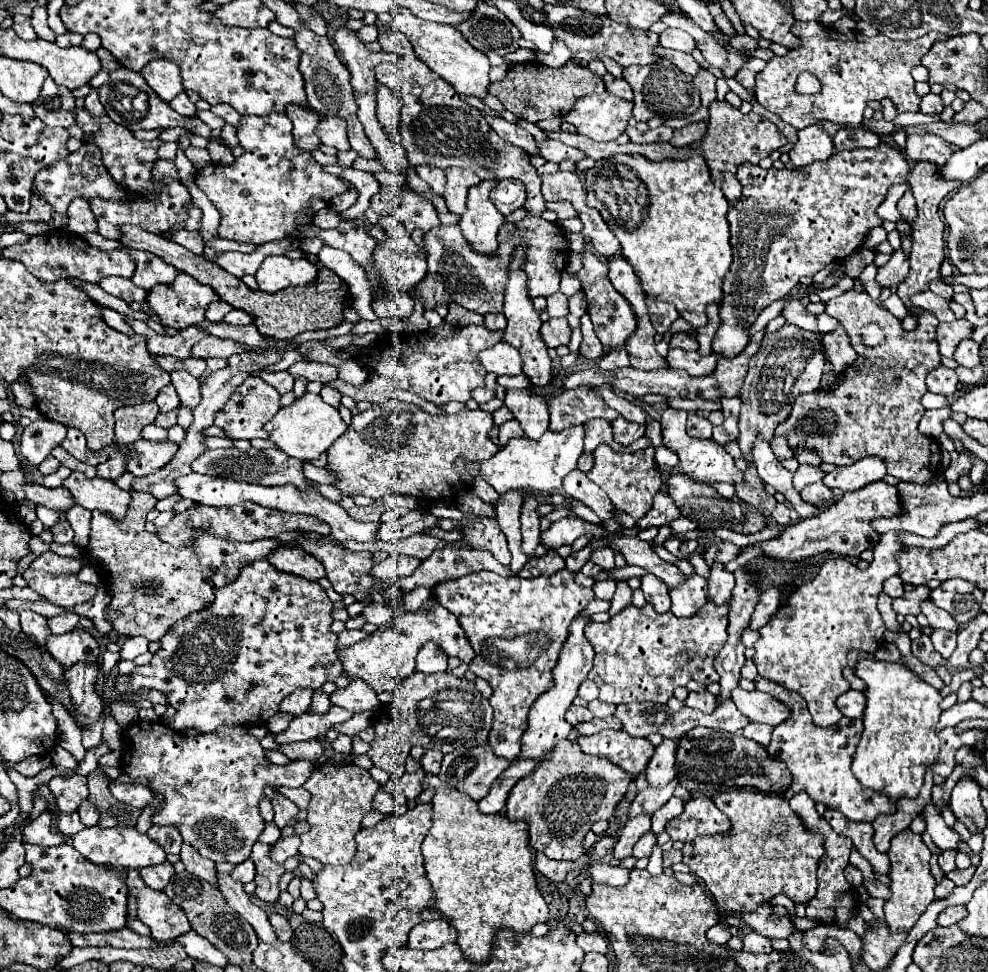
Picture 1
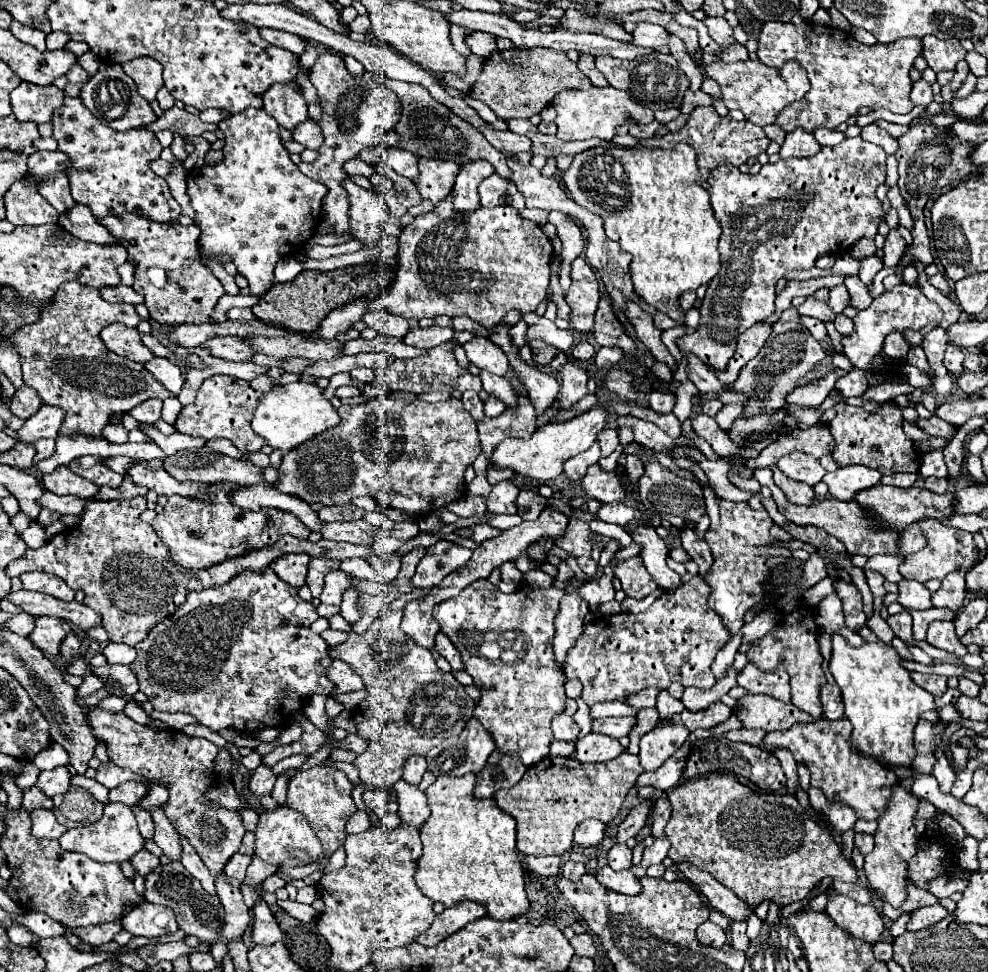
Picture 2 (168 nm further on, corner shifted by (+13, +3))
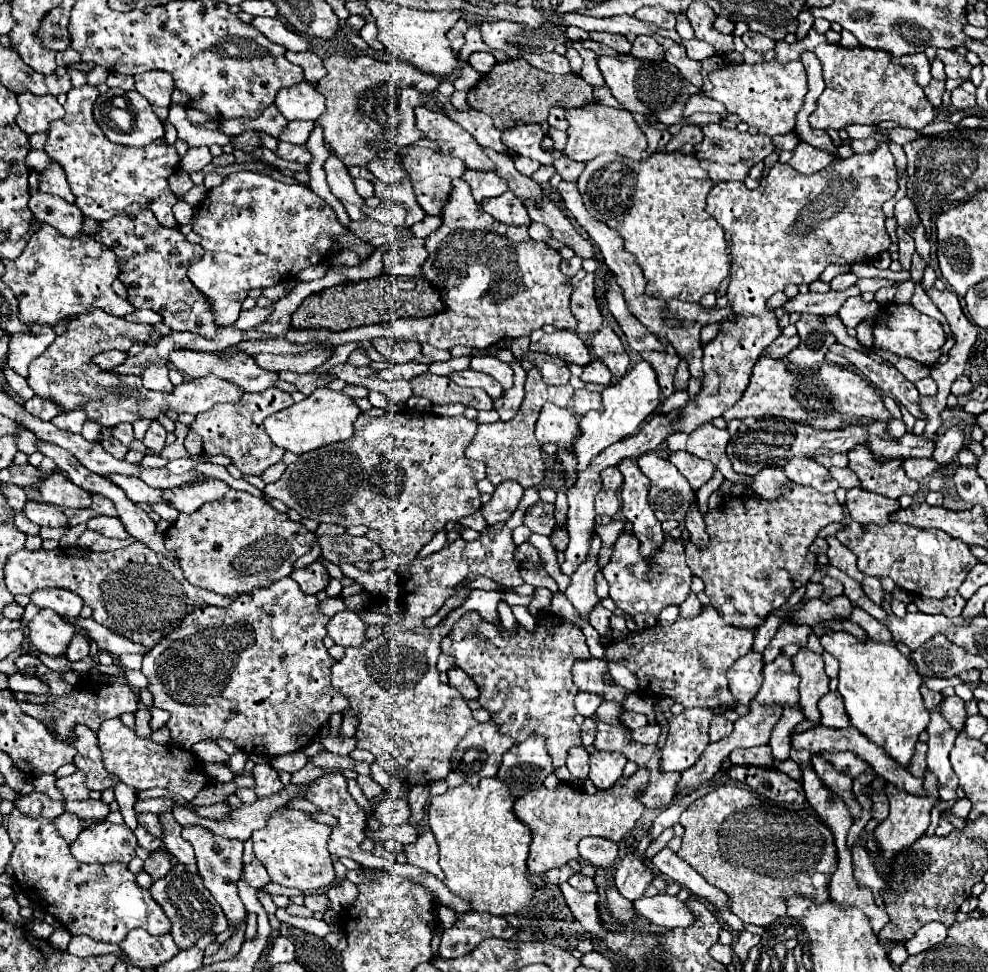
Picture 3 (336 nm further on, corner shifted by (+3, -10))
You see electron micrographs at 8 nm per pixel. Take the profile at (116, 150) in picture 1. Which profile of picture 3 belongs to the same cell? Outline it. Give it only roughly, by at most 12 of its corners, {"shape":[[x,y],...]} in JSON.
{"shape":[[98,89],[68,91],[44,151],[76,205],[108,221],[130,203],[176,227],[174,145],[108,141]]}

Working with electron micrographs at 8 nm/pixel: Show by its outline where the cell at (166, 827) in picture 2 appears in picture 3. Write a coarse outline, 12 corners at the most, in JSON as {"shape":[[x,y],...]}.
{"shape":[[138,813],[136,819],[152,835],[162,837],[158,815]]}

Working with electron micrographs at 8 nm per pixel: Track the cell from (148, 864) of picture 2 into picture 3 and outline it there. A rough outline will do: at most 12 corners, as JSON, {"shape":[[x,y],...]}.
{"shape":[[166,849],[152,851],[144,869],[162,879],[172,869]]}

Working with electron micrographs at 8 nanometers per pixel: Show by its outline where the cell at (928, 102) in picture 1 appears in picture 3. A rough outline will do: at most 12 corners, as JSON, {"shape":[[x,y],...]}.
{"shape":[[932,79],[924,93],[932,105],[942,105],[944,81]]}

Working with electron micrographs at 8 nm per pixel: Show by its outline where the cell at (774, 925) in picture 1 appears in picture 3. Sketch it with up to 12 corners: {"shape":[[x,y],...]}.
{"shape":[[662,849],[652,867],[716,907],[728,909],[728,895]]}

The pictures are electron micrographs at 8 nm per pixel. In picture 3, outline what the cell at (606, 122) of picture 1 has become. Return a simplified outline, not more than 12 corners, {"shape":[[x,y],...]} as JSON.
{"shape":[[566,109],[564,153],[586,163],[602,153],[634,161],[644,133],[626,109]]}

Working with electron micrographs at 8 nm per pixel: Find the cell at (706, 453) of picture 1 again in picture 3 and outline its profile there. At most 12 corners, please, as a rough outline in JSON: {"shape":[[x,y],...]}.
{"shape":[[668,343],[662,351],[640,353],[658,373],[662,393],[674,393],[672,381],[680,363],[678,353]]}

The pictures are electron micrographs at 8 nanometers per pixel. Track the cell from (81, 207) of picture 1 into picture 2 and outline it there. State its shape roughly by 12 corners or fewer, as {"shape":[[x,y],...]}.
{"shape":[[58,174],[40,184],[40,192],[60,214],[76,204],[68,176]]}

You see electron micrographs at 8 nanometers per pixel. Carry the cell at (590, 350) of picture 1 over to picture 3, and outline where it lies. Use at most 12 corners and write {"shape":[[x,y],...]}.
{"shape":[[592,361],[580,377],[584,383],[612,385],[602,361]]}

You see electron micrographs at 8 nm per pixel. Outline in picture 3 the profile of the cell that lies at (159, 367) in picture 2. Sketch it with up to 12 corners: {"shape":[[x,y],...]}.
{"shape":[[148,363],[142,383],[152,391],[172,393],[168,367]]}

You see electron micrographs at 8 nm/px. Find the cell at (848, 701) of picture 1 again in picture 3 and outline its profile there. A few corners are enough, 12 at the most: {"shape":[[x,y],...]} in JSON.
{"shape":[[840,693],[818,701],[820,723],[832,729],[850,725]]}

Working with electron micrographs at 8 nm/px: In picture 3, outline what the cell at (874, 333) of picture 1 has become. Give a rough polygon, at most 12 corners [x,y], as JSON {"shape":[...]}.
{"shape":[[898,303],[874,319],[874,347],[932,367],[942,325]]}

